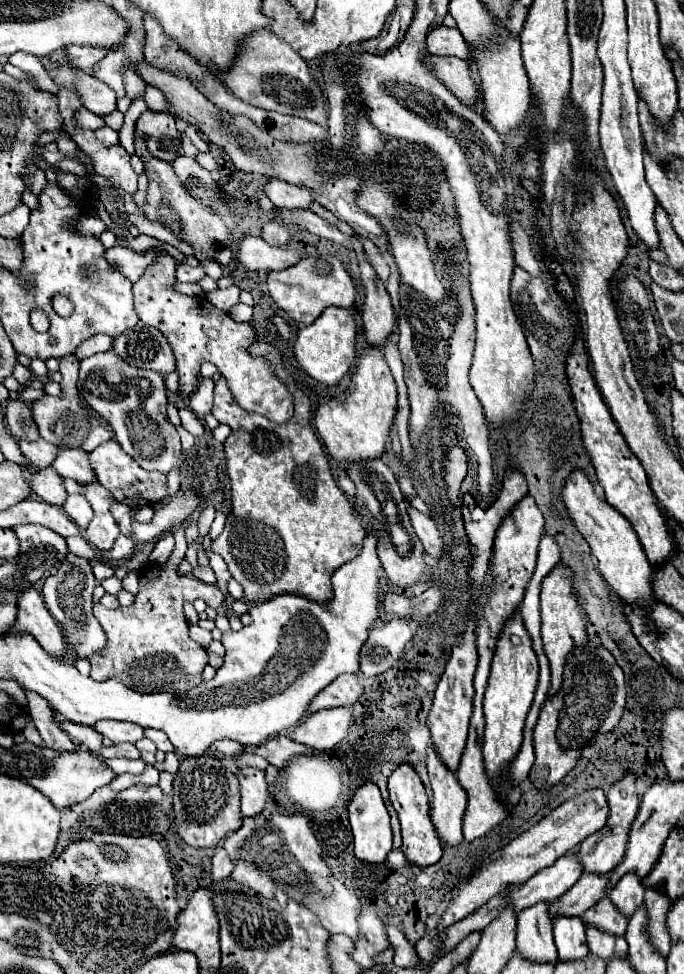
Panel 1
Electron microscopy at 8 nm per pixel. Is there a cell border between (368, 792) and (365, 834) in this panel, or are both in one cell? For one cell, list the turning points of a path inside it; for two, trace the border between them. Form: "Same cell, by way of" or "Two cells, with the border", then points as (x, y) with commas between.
Same cell, by way of (370, 814)

